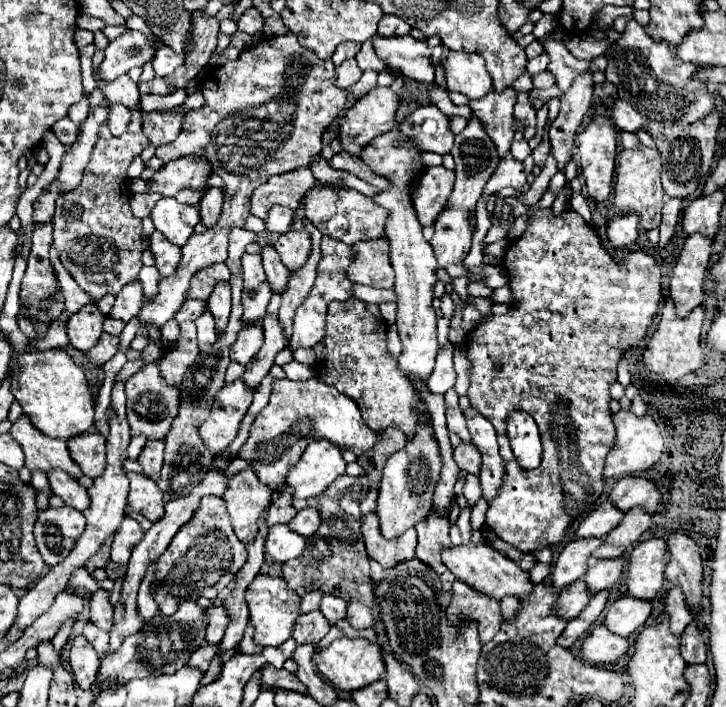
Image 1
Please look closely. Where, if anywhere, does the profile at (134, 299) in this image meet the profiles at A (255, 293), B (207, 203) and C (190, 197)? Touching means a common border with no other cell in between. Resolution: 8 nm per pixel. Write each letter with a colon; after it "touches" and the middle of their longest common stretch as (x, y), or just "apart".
A: apart
B: apart
C: apart

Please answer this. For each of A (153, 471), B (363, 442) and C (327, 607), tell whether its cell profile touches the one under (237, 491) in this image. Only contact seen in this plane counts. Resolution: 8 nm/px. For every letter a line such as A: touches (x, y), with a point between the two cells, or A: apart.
A: apart
B: touches (260, 479)
C: apart

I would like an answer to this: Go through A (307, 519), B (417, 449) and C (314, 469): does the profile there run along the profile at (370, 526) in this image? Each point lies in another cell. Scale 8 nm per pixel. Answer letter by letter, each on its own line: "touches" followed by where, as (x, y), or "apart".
A: apart
B: touches (382, 535)
C: apart

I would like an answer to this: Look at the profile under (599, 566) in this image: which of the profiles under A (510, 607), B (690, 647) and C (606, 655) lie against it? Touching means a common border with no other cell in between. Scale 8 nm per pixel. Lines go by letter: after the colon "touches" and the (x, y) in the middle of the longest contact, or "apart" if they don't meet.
A: apart
B: apart
C: apart

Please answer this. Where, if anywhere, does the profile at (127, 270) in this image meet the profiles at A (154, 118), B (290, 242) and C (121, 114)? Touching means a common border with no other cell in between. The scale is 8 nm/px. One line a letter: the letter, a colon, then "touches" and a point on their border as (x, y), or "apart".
A: touches (146, 136)
B: apart
C: touches (114, 135)

